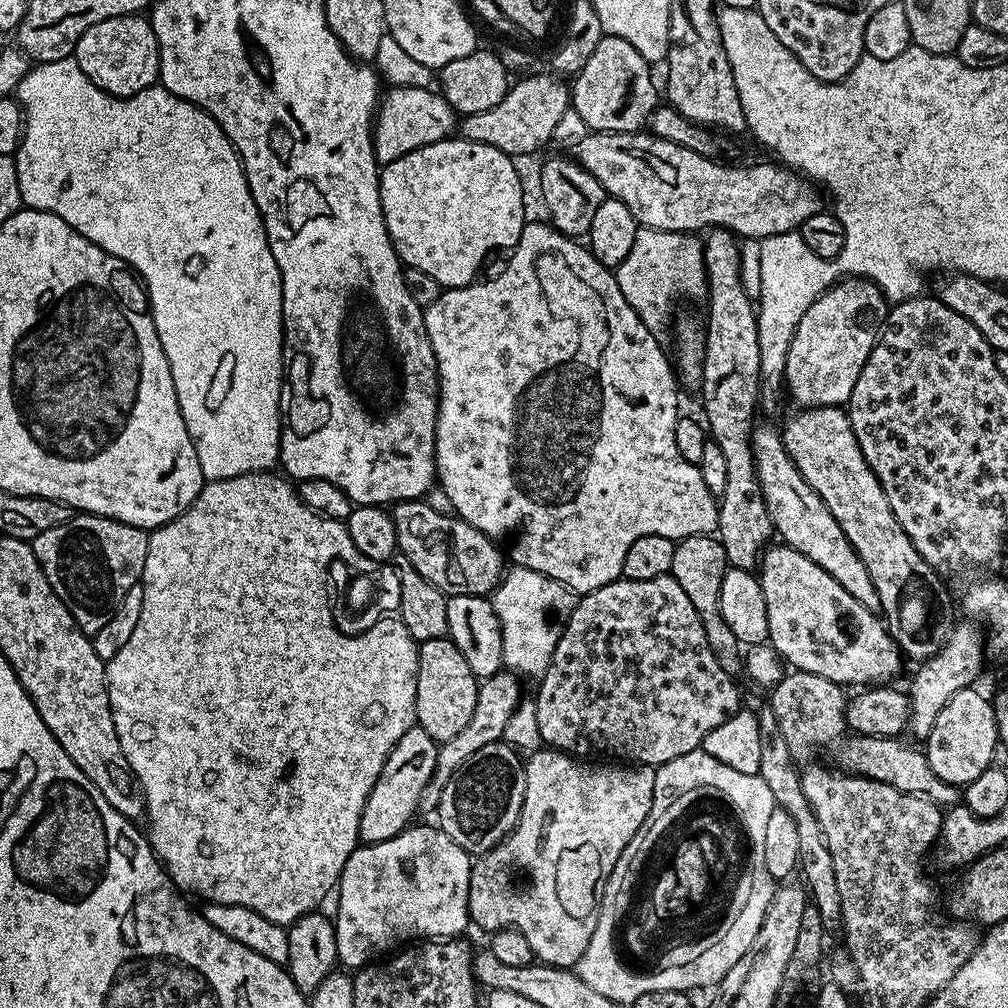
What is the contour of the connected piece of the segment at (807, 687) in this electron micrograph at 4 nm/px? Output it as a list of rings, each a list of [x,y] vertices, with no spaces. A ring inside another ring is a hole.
[[[795,670],[783,675],[776,686],[771,689],[772,713],[782,730],[782,738],[786,738],[793,753],[801,757],[802,755],[808,756],[815,748],[824,748],[832,743],[835,745],[845,735],[846,695],[844,696],[844,692],[845,689],[839,684],[830,682],[830,678],[818,678],[818,674]]]

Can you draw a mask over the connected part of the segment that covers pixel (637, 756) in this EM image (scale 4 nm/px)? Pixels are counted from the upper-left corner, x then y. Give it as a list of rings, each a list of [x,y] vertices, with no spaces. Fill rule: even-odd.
[[[669,574],[658,578],[645,580],[619,579],[602,586],[593,592],[583,593],[577,599],[574,610],[564,627],[564,633],[558,638],[558,646],[554,646],[554,654],[548,663],[548,669],[539,677],[540,689],[534,695],[536,717],[538,718],[538,734],[541,741],[549,749],[557,752],[567,752],[577,758],[603,758],[608,762],[627,762],[629,765],[646,764],[649,766],[671,765],[678,758],[678,754],[692,754],[695,748],[701,747],[703,739],[710,730],[730,719],[742,708],[740,692],[736,689],[737,681],[719,666],[714,656],[714,650],[706,640],[706,633],[702,628],[702,619],[699,618],[693,603],[686,598],[675,578]]]

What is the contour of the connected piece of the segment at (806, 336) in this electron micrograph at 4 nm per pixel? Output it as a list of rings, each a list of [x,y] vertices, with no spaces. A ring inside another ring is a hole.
[[[844,278],[827,288],[818,299],[802,314],[790,350],[784,355],[784,384],[786,392],[800,408],[838,408],[847,405],[853,399],[852,392],[857,391],[858,374],[870,358],[880,330],[888,319],[890,302],[873,280]]]

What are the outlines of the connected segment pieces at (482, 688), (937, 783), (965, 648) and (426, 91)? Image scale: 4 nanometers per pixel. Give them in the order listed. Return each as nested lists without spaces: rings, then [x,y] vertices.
[[[507,670],[496,672],[487,677],[476,689],[476,701],[474,702],[474,714],[470,714],[470,722],[462,726],[462,730],[454,738],[443,741],[438,747],[438,762],[434,762],[434,774],[430,774],[430,782],[426,782],[426,790],[422,790],[419,811],[435,813],[440,807],[442,790],[446,790],[446,782],[454,778],[454,774],[469,760],[482,746],[490,746],[503,741],[506,722],[514,714],[514,710],[520,705],[522,693],[520,693],[521,677]]]
[[[849,735],[839,745],[839,748],[841,747],[839,767],[850,776],[865,776],[871,780],[886,782],[886,786],[894,786],[894,790],[930,800],[933,804],[959,805],[962,800],[961,789],[957,785],[942,782],[942,778],[938,778],[938,774],[930,770],[927,755],[921,749],[919,752],[902,741],[903,739],[895,736]]]
[[[963,622],[951,629],[948,640],[929,660],[923,661],[912,680],[912,689],[907,689],[908,705],[908,728],[910,732],[920,739],[920,742],[927,741],[930,730],[934,730],[934,718],[942,714],[942,706],[958,694],[958,690],[971,688],[977,683],[980,671],[984,668],[986,661],[986,640],[981,629],[975,623]]]
[[[389,87],[378,101],[372,126],[372,145],[377,165],[389,164],[422,146],[447,140],[457,128],[458,114],[439,91],[431,87]]]

